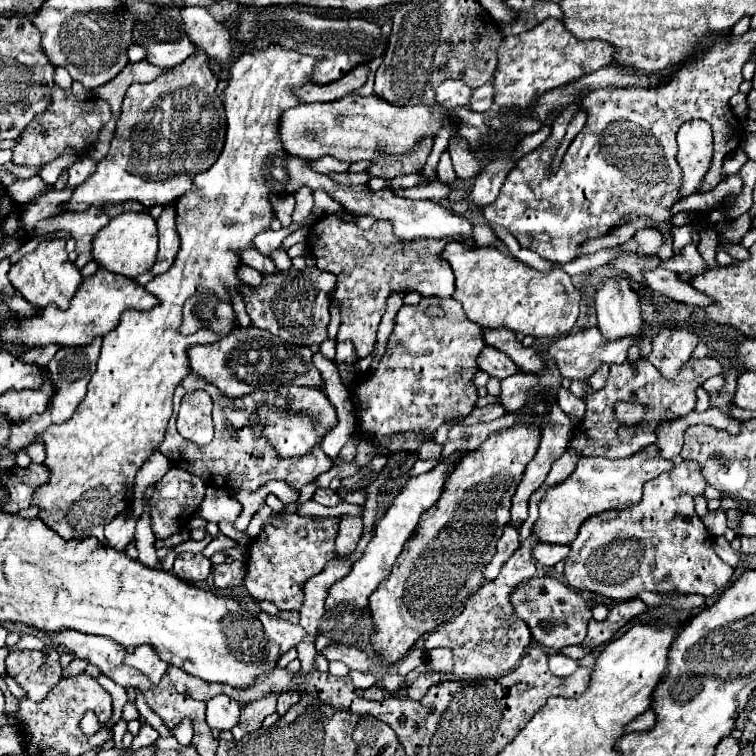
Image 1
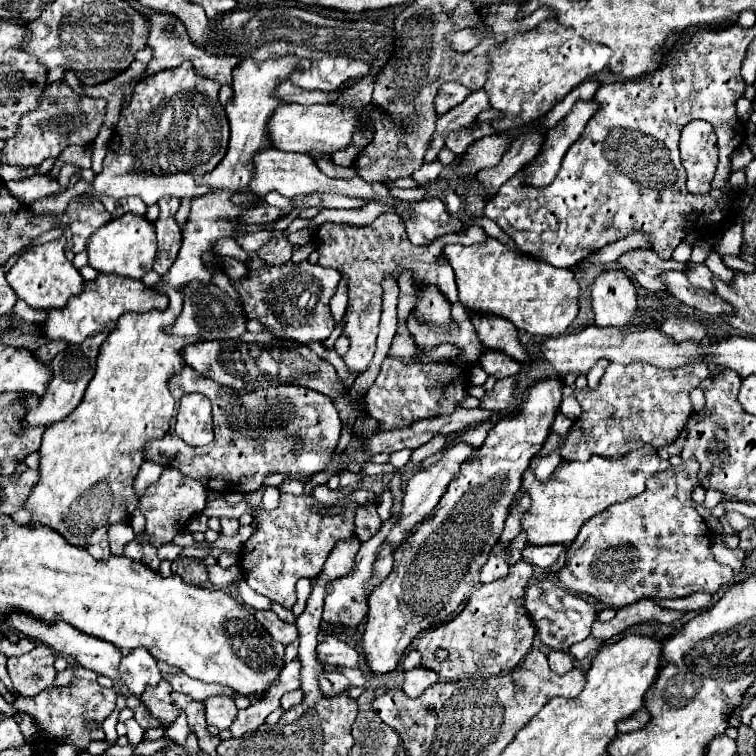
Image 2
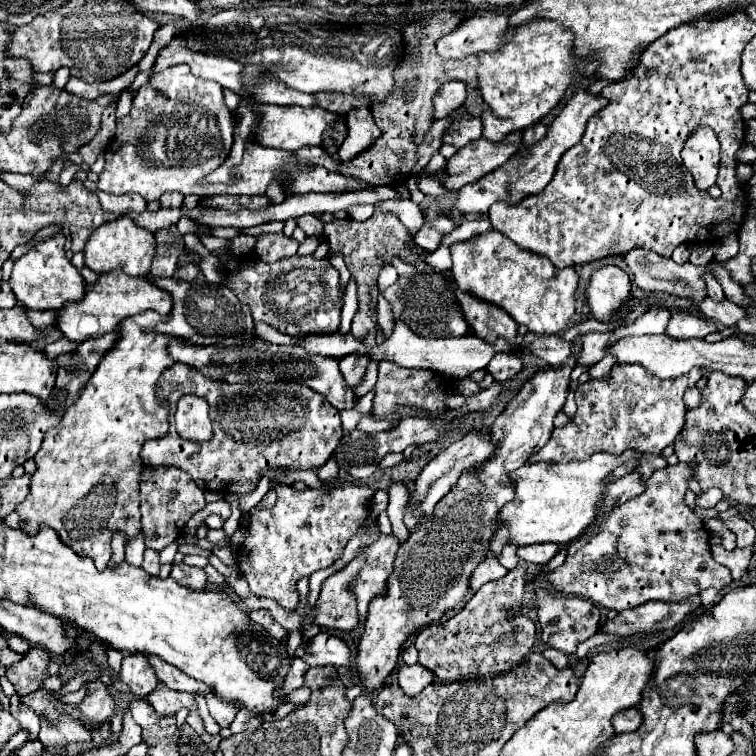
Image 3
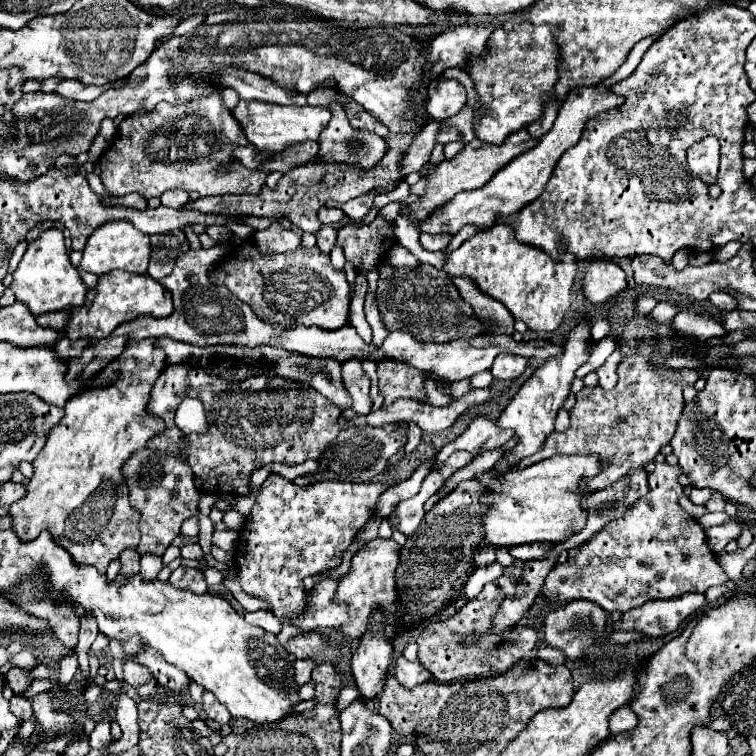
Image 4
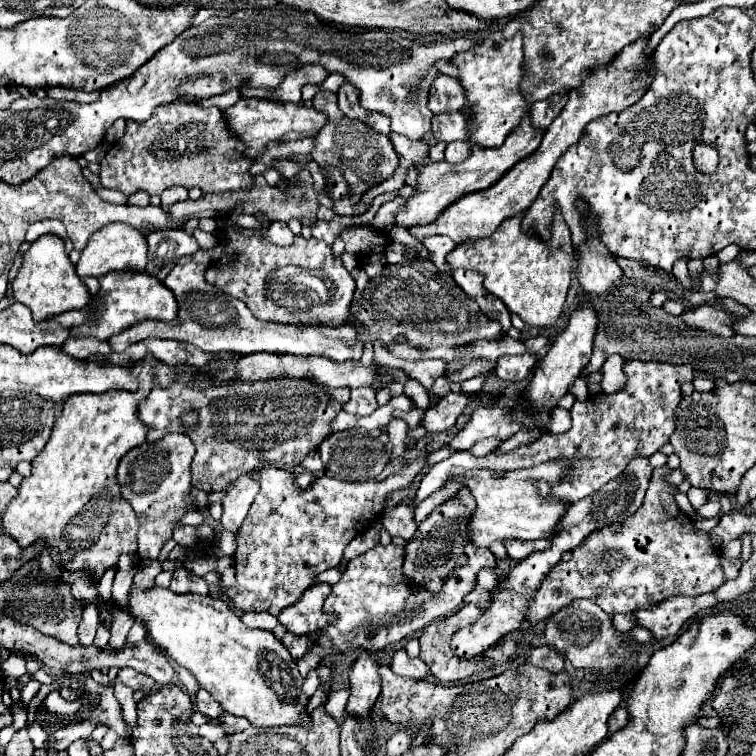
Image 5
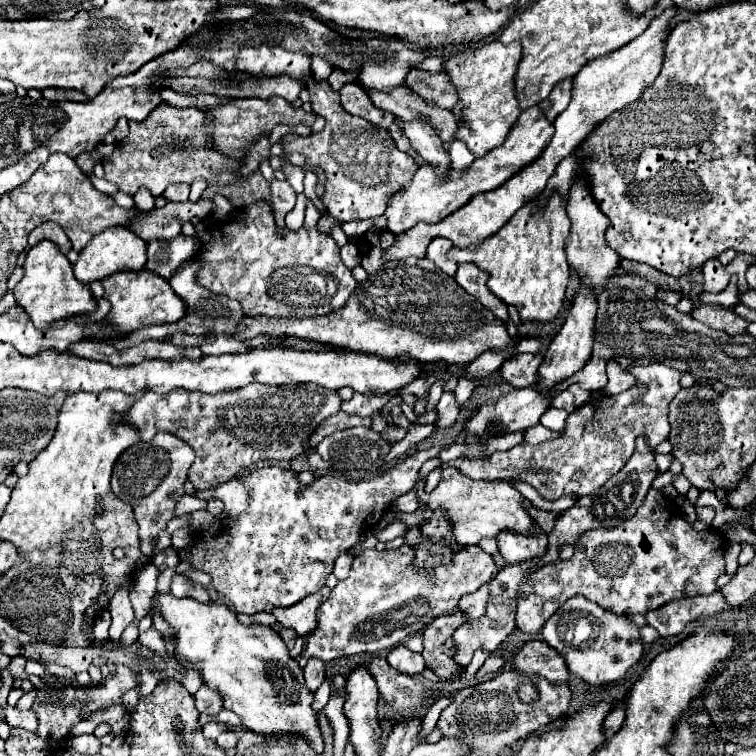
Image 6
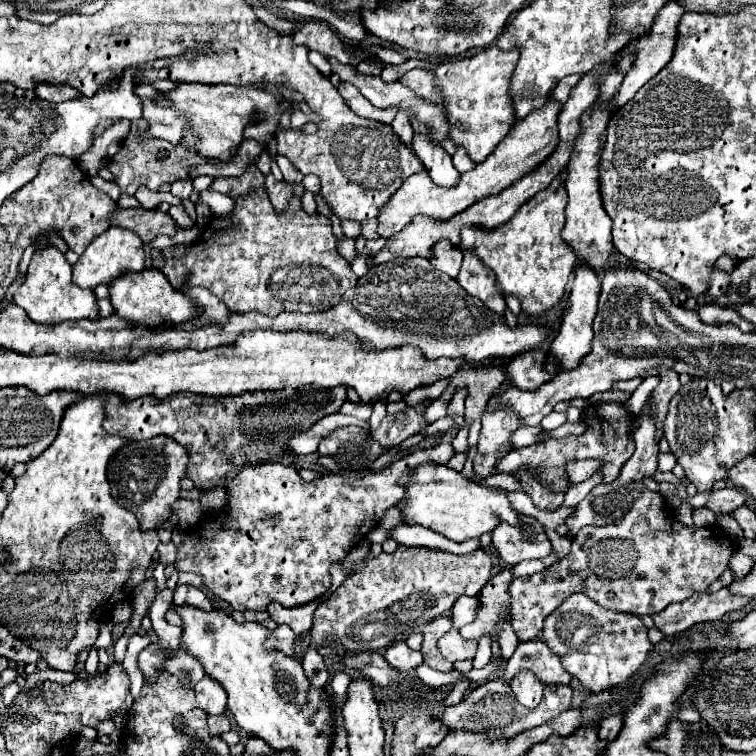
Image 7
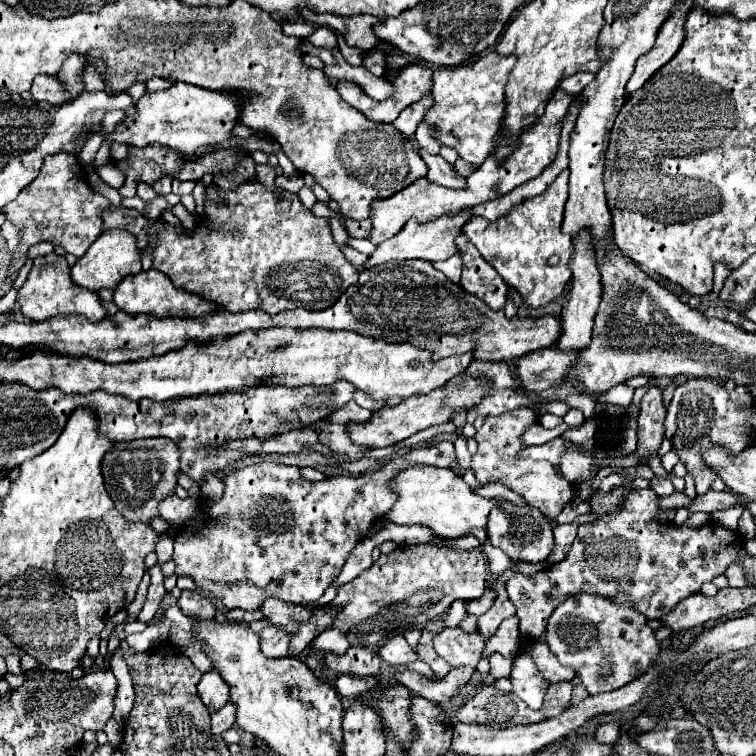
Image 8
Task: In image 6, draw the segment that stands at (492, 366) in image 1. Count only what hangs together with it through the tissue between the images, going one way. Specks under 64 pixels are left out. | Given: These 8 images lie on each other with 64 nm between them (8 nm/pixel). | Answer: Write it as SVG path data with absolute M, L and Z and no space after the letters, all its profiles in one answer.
M542 352L538 354L518 354L506 360L500 368L500 376L512 384L514 388L530 388L536 386L538 366L542 362Z

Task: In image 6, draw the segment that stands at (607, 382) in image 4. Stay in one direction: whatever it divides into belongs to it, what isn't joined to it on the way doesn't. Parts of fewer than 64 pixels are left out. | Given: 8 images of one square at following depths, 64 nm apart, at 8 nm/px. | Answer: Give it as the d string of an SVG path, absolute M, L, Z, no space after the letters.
M614 360L608 362L606 370L608 370L608 384L604 388L606 394L620 394L620 392L628 390L636 382L636 378L630 372L624 372L620 368L620 364L614 362Z

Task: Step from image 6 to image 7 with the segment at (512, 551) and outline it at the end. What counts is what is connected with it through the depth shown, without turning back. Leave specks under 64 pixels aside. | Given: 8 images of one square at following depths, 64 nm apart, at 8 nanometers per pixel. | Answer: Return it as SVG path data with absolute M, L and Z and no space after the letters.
M524 516L524 524L520 524L520 528L498 524L496 530L492 530L492 546L500 552L500 558L508 566L522 560L546 558L552 552L544 526L536 518L528 516Z

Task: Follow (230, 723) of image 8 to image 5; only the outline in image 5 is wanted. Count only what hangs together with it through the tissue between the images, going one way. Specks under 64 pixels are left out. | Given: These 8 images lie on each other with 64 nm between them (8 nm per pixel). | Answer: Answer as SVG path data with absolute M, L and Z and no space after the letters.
M216 724L201 725L199 727L199 734L212 743L225 736L225 734L220 734L220 726L216 726Z

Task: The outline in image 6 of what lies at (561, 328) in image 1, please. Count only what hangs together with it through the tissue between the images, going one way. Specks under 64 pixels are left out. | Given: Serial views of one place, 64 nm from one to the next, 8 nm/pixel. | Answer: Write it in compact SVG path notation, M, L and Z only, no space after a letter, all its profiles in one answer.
M554 192L554 196L550 196L546 200L546 204L534 212L534 208L538 206L538 200L540 198L522 206L496 234L482 240L478 246L472 246L472 248L456 248L454 246L448 252L448 258L456 260L458 264L474 262L478 268L490 272L488 288L492 290L492 294L496 294L506 304L514 304L518 308L522 320L550 322L558 314L558 310L562 308L564 292L566 292L566 286L570 280L570 264L566 260L566 250L564 250L566 248L566 236L570 230L570 220L568 220L566 210L564 210L566 208L564 198L558 192Z

